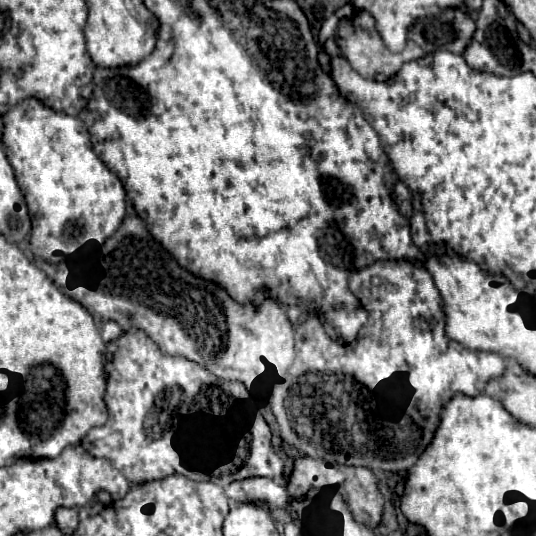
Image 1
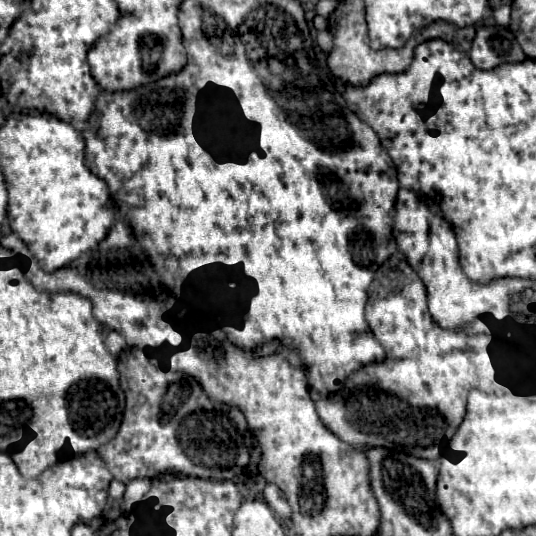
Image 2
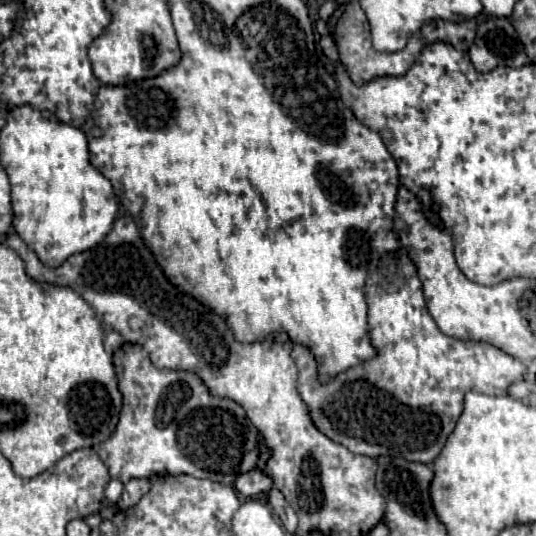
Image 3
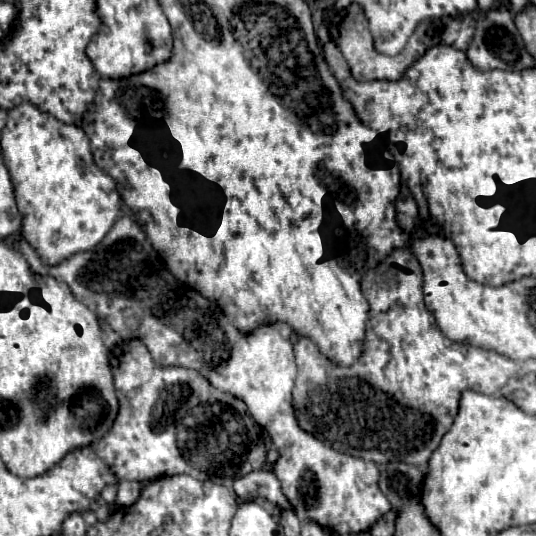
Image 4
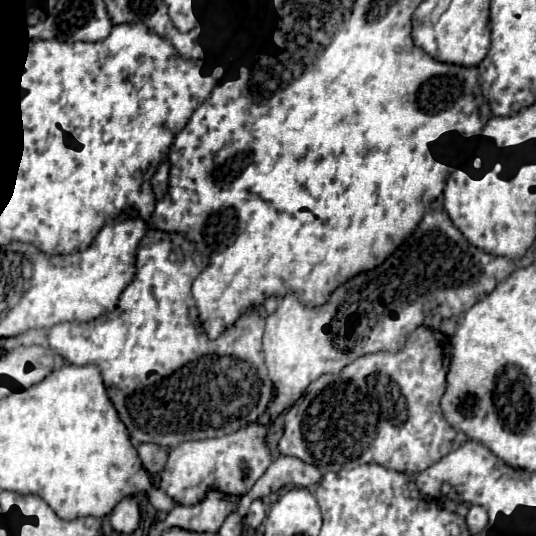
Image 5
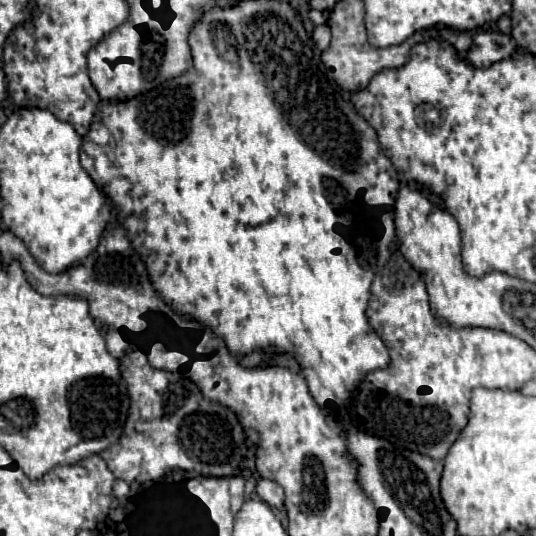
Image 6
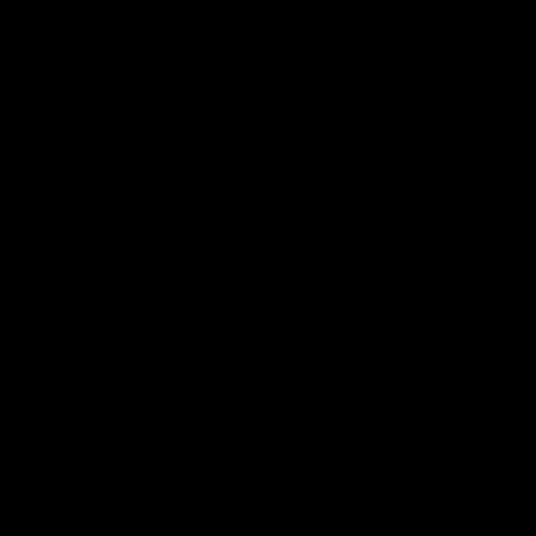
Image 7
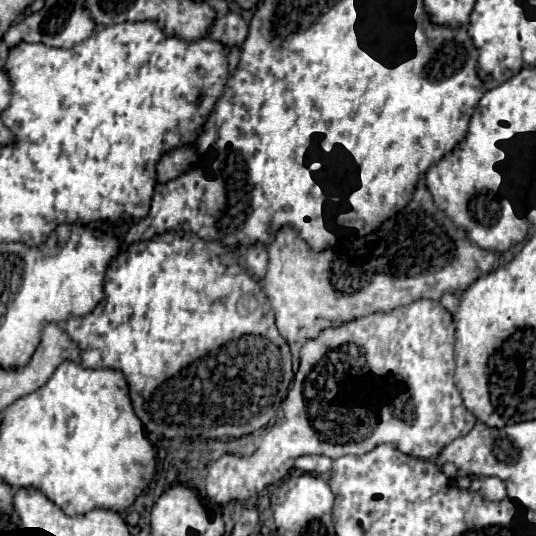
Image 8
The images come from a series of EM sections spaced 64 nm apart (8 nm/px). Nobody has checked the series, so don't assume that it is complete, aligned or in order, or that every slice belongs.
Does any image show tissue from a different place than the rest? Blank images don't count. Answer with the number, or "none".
none

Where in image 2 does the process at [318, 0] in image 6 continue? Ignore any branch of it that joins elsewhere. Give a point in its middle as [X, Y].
[327, 6]

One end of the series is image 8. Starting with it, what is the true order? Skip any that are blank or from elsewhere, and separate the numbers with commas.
8, 1, 5, 4, 3, 2, 6

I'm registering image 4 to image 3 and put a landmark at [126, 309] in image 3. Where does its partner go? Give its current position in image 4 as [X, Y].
[126, 309]

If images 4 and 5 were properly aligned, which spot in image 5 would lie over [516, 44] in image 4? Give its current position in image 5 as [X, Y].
[61, 14]

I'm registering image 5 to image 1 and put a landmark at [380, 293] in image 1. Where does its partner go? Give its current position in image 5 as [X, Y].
[182, 270]

